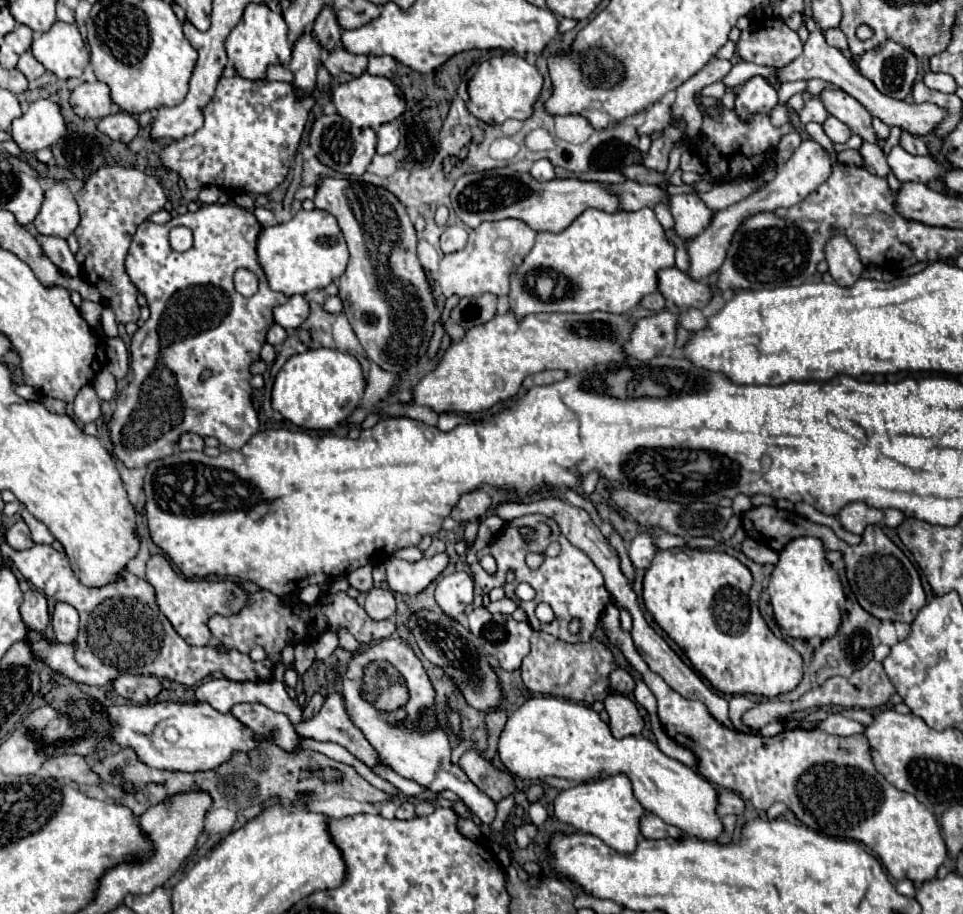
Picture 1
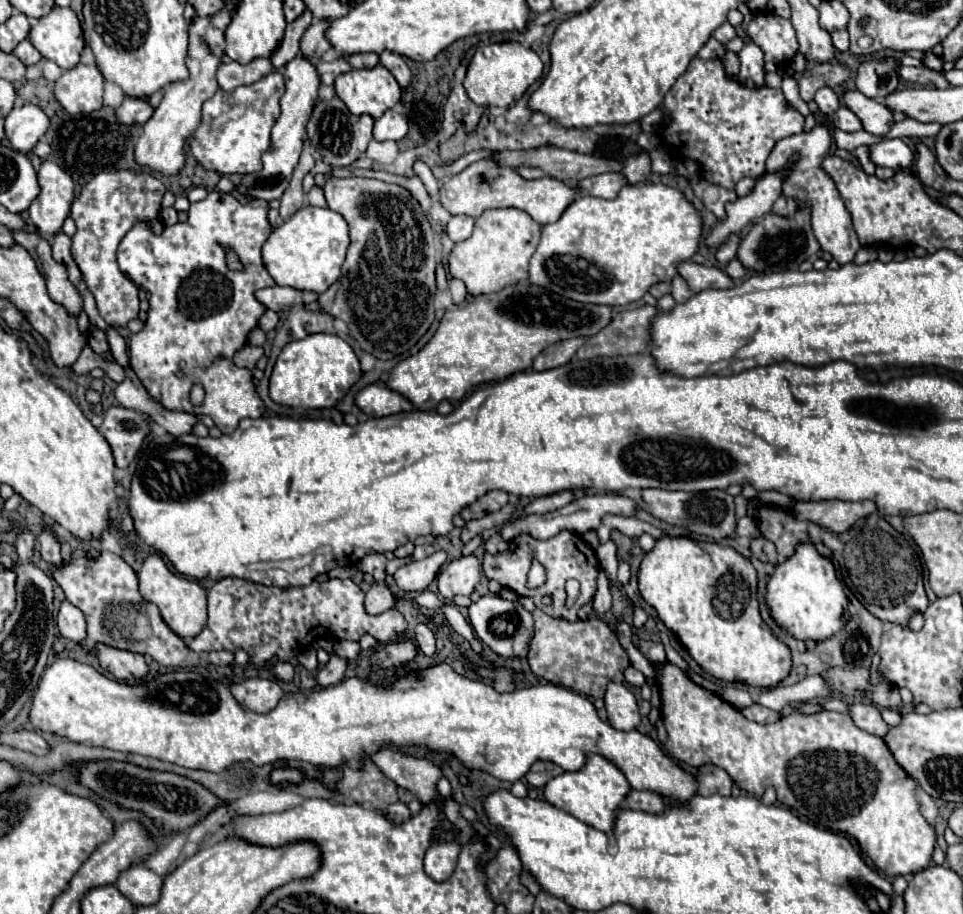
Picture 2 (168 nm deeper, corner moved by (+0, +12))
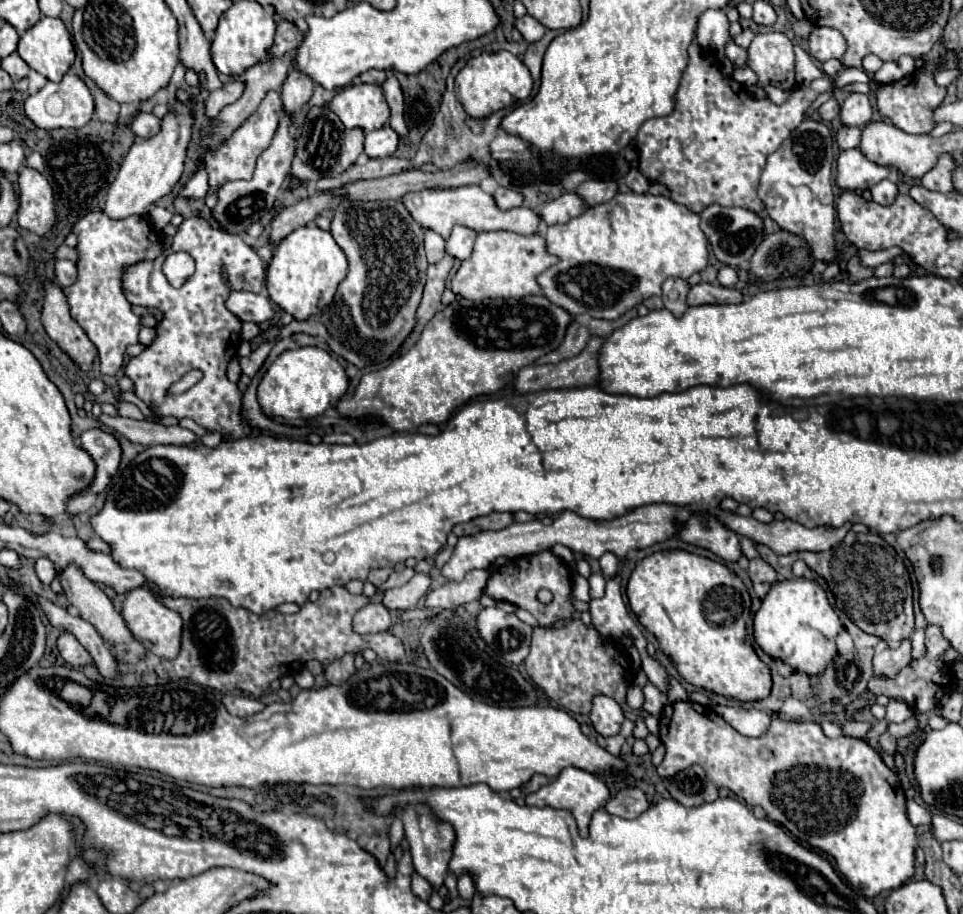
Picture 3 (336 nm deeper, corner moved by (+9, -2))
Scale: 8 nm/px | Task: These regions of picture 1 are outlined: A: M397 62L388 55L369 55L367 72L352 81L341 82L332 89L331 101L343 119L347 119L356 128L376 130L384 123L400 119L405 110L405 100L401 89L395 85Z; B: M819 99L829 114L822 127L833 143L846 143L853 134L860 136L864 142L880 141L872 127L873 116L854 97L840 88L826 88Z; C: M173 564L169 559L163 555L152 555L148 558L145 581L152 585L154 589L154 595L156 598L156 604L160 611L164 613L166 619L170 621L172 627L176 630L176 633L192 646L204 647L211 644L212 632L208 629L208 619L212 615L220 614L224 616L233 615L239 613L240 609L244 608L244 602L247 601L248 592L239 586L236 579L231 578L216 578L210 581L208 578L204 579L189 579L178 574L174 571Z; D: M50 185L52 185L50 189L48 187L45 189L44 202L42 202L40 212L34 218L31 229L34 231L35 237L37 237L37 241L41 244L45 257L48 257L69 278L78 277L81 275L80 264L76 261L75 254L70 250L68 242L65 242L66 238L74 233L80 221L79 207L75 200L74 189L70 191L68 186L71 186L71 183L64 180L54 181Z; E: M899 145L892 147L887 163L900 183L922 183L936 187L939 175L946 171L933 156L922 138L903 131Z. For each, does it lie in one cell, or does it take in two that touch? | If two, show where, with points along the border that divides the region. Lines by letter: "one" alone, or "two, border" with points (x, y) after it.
A: two, border (366, 72), (386, 76), (393, 81)
B: two, border (829, 116), (832, 115), (841, 120), (851, 130), (852, 134)
C: one
D: two, border (35, 233), (59, 236), (64, 240)
E: two, border (899, 146), (914, 155), (929, 155)

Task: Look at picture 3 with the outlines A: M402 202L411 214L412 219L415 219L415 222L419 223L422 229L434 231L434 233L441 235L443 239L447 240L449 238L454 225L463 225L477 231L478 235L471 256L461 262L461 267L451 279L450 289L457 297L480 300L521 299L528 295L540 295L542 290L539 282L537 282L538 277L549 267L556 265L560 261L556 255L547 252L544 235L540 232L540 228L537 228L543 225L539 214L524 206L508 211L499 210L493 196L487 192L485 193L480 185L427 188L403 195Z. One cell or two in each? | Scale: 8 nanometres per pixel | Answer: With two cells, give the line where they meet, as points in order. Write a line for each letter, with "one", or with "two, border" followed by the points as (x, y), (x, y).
A: two, border (539, 232), (523, 234), (513, 230), (498, 229), (478, 233)

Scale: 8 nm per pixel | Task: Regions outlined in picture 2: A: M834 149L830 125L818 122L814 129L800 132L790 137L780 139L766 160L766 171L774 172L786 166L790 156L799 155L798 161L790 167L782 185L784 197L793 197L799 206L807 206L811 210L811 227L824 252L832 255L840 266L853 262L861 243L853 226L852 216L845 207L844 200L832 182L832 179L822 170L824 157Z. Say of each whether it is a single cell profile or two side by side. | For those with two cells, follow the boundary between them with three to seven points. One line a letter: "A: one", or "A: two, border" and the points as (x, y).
A: one

